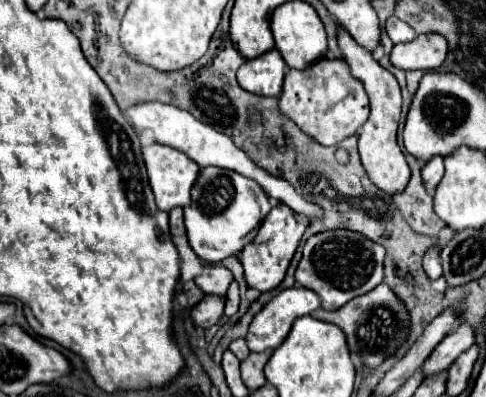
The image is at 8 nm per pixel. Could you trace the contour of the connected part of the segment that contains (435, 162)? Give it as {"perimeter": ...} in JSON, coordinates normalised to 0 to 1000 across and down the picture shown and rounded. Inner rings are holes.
{"perimeter":[[[893,393],[885,398],[872,423],[868,423],[868,453],[872,453],[872,469],[885,489],[893,489],[901,458],[909,453],[909,438],[914,438],[914,413],[909,413],[909,393]]]}

